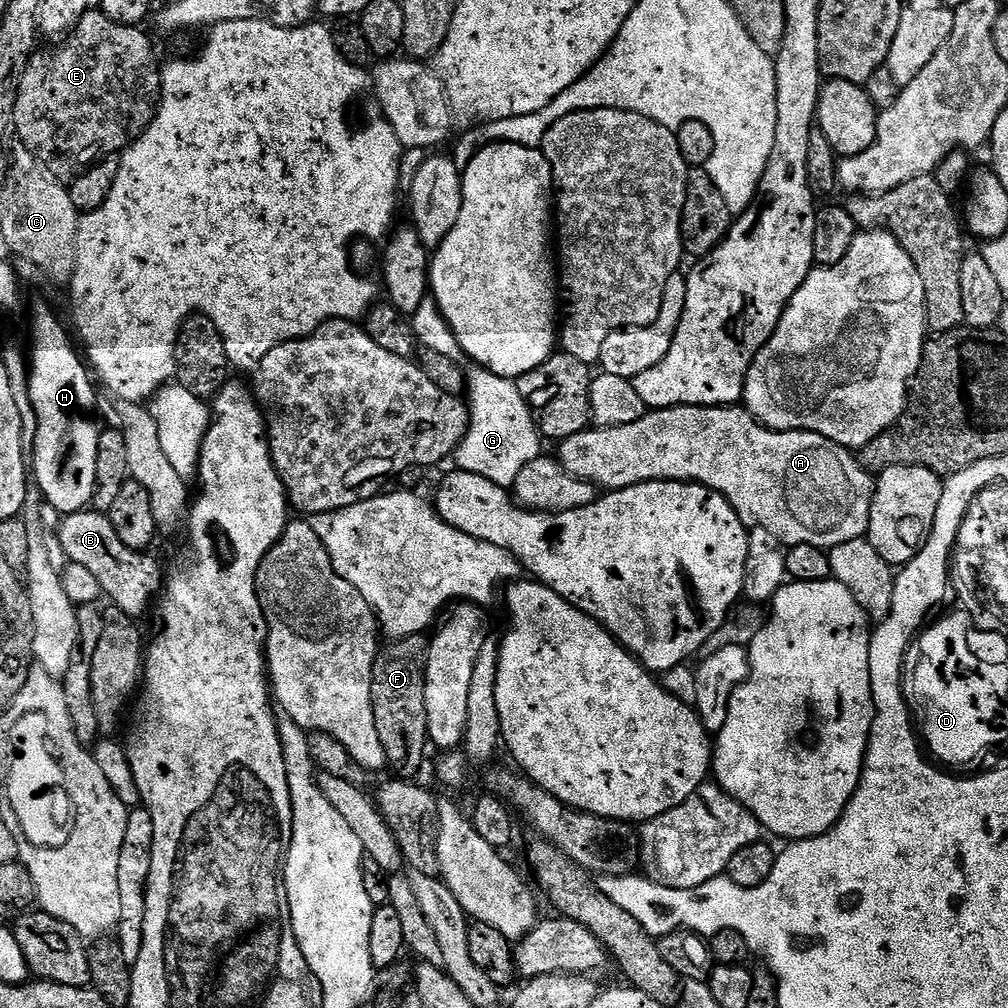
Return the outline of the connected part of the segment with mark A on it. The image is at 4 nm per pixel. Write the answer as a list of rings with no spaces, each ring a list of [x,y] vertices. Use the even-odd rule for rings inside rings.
[[[721,406],[719,408],[661,408],[649,411],[638,422],[630,422],[630,426],[614,426],[613,428],[597,428],[589,426],[584,431],[574,434],[570,438],[559,441],[558,459],[560,464],[570,474],[582,478],[586,482],[596,485],[600,490],[615,490],[617,488],[629,488],[642,482],[651,480],[687,480],[689,484],[701,484],[718,494],[722,494],[734,506],[738,518],[744,527],[751,530],[761,528],[770,530],[781,545],[813,544],[825,550],[831,550],[842,542],[851,540],[863,540],[867,537],[870,526],[870,506],[874,491],[874,476],[867,468],[863,468],[859,459],[849,449],[843,448],[838,442],[830,438],[822,438],[822,434],[813,432],[775,432],[772,428],[766,428],[758,420],[753,420],[752,415],[740,406]]]

